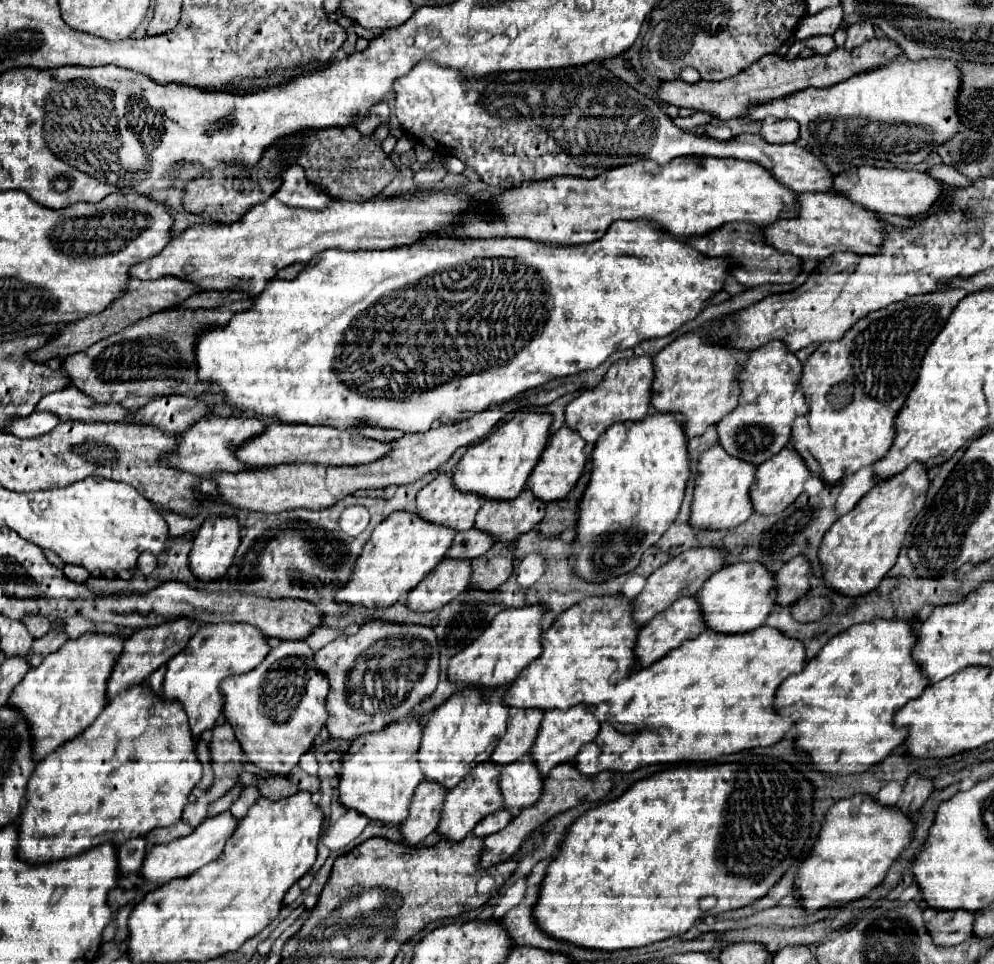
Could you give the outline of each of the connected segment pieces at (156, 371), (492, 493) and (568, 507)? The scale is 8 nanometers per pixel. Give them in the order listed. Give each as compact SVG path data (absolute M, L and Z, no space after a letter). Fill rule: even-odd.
M248 299L234 301L230 305L222 305L216 309L182 309L180 307L172 311L154 313L146 319L140 319L124 327L120 333L114 333L102 339L100 343L94 343L98 345L98 355L94 349L94 357L88 355L86 351L66 357L62 361L62 369L76 389L80 389L82 393L86 393L98 403L120 403L126 397L156 397L156 395L170 395L170 393L184 393L184 391L192 391L196 395L208 393L208 387L204 387L204 383L196 379L196 363L192 363L192 335L196 335L196 327L200 327L200 323L226 323L232 317L232 311L244 311L244 307L248 307ZM170 379L180 381L180 385L170 389L168 387L170 383L166 383Z
M528 411L526 415L518 415L508 423L500 423L478 445L472 445L464 453L458 469L452 475L454 485L462 491L472 491L488 499L514 499L526 487L532 469L540 461L540 455L550 441L552 421L552 413Z
M588 461L586 469L582 473L582 479L576 483L576 487L564 499L546 503L546 517L538 523L538 531L542 535L546 535L546 537L558 535L576 523L578 507L580 507L580 501L584 497L584 491L588 487L588 479L590 479L590 463L592 461Z

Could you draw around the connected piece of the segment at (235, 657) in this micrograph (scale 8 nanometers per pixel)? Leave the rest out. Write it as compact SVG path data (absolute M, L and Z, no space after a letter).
M206 623L192 635L188 645L168 661L162 695L164 699L178 699L184 703L190 729L194 737L198 737L216 725L216 719L224 709L224 695L220 691L222 679L258 667L270 649L268 637L254 625Z

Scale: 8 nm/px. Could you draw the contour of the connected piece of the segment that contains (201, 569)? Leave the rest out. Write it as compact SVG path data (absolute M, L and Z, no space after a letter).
M208 517L194 537L190 551L192 573L204 581L224 577L238 545L240 523L236 517Z

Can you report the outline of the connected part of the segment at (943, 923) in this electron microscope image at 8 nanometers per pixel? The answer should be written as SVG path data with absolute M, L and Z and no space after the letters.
M956 909L956 911L940 911L930 923L928 931L936 945L958 945L966 941L974 933L976 911Z

